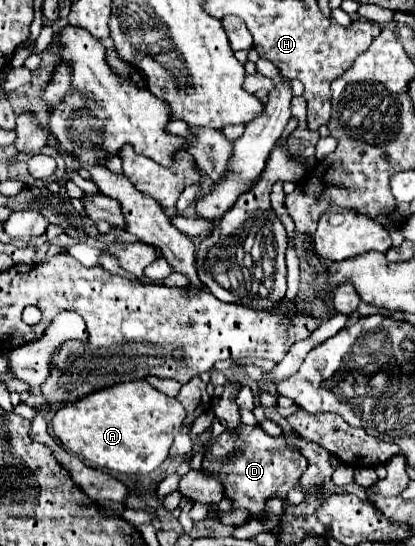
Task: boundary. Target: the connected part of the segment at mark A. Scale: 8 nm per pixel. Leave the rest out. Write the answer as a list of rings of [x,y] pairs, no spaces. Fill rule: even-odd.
[[[130,380],[90,392],[84,398],[58,408],[52,418],[52,428],[66,450],[80,454],[96,468],[116,470],[124,474],[150,474],[168,458],[168,450],[174,442],[174,436],[180,432],[184,418],[184,406],[176,398],[158,392],[146,380]]]

